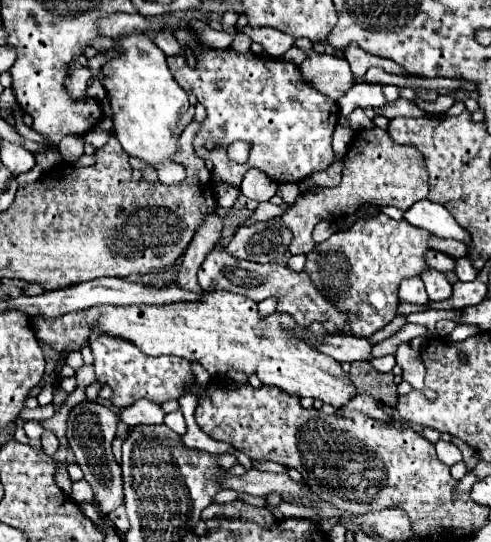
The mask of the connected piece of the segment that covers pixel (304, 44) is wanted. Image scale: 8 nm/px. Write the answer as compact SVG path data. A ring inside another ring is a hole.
M299 39L299 49L307 53L305 61L299 65L305 81L333 101L339 101L355 83L349 63L345 59L337 59L335 55L317 53L309 39Z

